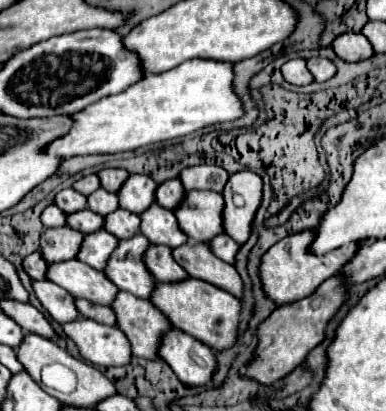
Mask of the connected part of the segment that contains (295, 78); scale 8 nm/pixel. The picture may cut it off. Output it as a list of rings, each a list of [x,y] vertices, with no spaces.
[[[291,59],[281,67],[283,79],[291,85],[309,85],[313,83],[313,75],[309,75],[305,67],[305,59]]]

